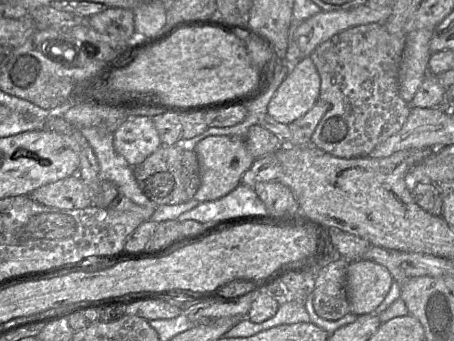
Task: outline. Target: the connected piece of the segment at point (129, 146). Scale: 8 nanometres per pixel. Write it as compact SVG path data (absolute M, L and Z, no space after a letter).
M130 116L114 132L115 151L135 167L162 146L155 124L149 116Z

